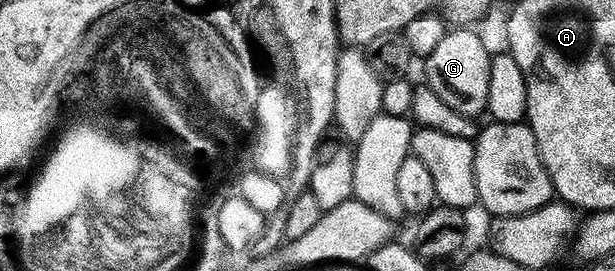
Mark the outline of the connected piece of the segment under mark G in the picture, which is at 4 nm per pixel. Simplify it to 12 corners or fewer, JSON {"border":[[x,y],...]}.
{"border":[[472,29],[445,30],[424,60],[426,85],[458,114],[490,93],[488,47]]}

